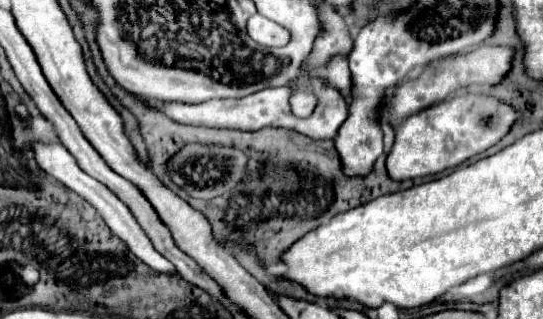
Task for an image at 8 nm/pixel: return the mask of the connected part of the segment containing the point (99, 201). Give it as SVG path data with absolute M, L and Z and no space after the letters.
M30 143L30 149L34 151L34 157L36 157L38 167L40 167L42 171L50 173L52 177L56 177L56 179L58 179L60 183L64 183L68 189L76 191L76 193L78 193L80 197L84 197L88 203L92 203L94 209L100 213L100 217L102 217L102 219L106 221L106 225L110 227L110 231L112 231L114 235L118 235L138 259L142 259L142 261L144 261L150 269L154 269L156 273L176 275L174 265L172 265L168 259L164 259L164 257L154 249L152 241L148 239L148 235L144 233L144 229L138 225L138 221L134 219L134 215L130 213L130 209L128 209L106 185L102 185L100 181L96 181L96 179L90 177L88 173L84 173L84 171L78 167L78 163L74 161L74 157L70 157L70 153L68 153L68 149L66 149L64 145L58 145L58 143Z

